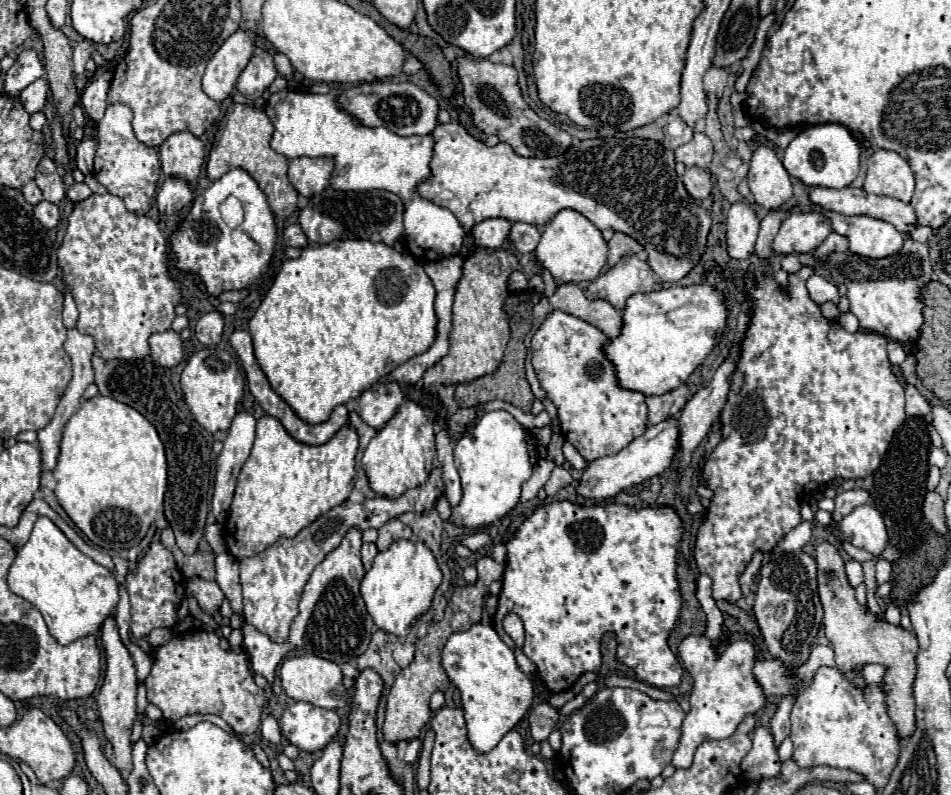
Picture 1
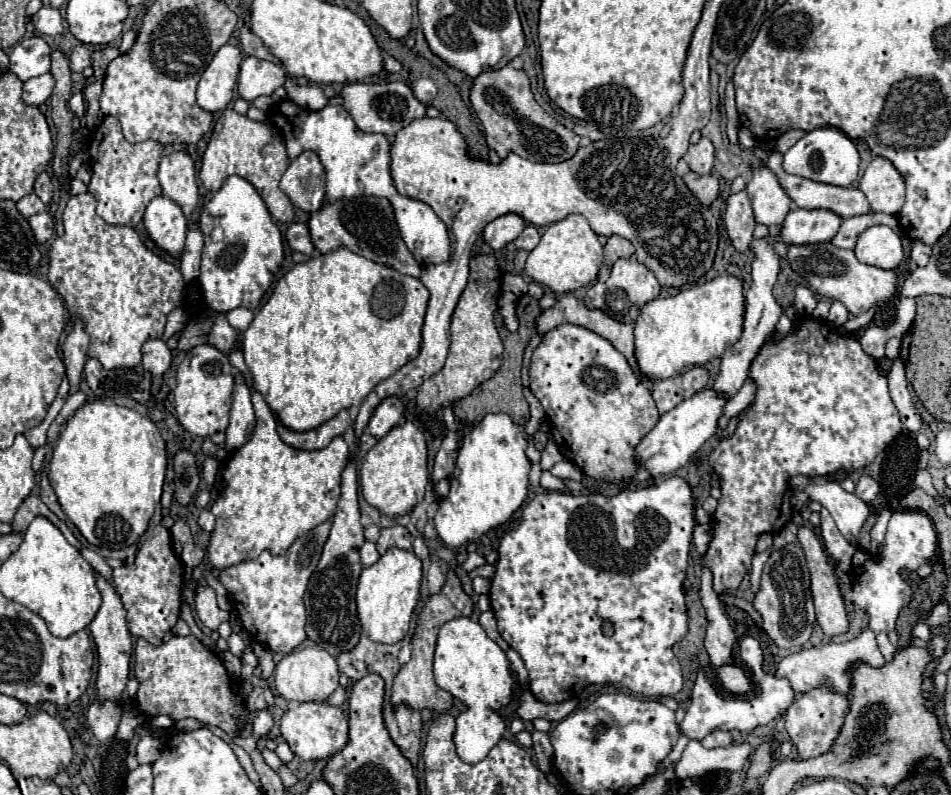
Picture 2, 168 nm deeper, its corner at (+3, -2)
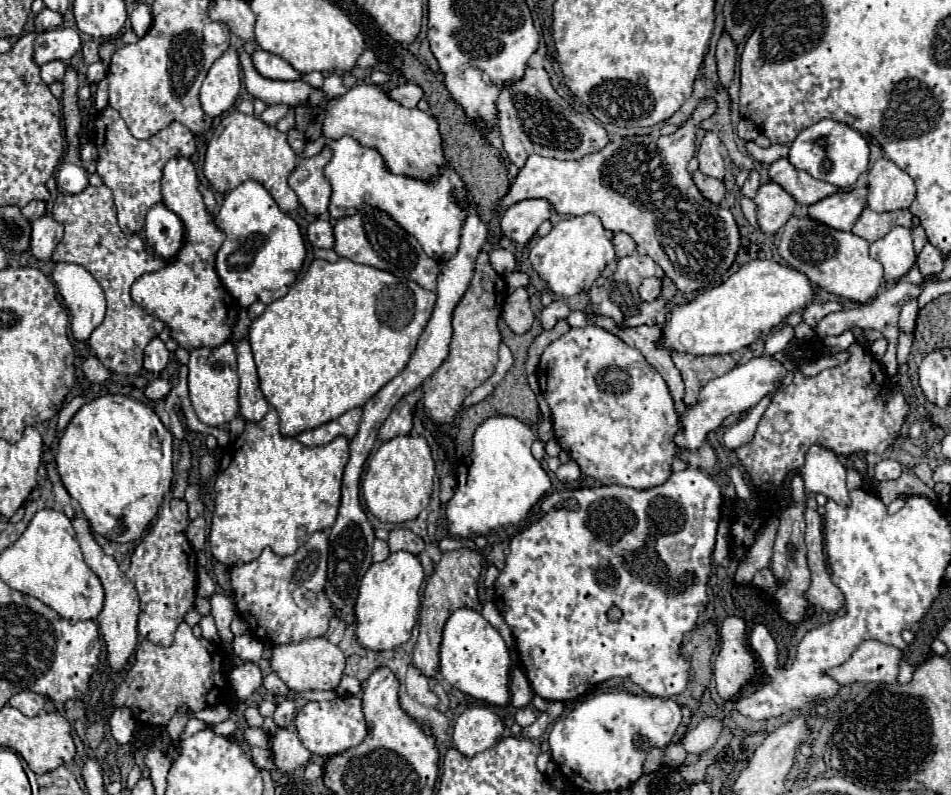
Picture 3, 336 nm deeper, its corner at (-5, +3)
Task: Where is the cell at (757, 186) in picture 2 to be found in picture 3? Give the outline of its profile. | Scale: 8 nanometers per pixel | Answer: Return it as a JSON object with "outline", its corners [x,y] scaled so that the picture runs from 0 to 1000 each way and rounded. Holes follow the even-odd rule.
{"outline":[[[804,230],[794,245],[796,281],[804,296],[815,296],[834,270],[838,253],[817,230]]]}

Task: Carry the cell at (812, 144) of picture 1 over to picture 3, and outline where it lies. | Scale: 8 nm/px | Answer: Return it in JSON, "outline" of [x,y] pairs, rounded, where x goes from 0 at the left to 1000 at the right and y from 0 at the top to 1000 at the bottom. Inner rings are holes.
{"outline":[[[865,150],[838,170],[830,187],[830,205],[861,228],[878,233],[880,238],[893,238],[914,210],[914,182],[897,160],[876,150]]]}

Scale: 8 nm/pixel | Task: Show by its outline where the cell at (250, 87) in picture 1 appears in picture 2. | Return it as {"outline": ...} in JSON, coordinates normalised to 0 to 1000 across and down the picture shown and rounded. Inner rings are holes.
{"outline":[[[260,70],[253,78],[249,116],[256,126],[266,128],[272,121],[285,121],[300,103],[300,88],[287,78]]]}

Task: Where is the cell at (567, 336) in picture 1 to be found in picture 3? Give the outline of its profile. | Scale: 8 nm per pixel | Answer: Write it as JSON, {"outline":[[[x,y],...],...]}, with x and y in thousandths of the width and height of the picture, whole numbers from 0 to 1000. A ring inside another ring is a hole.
{"outline":[[[628,409],[598,414],[569,447],[565,477],[579,514],[584,552],[615,597],[630,603],[634,610],[657,610],[674,618],[703,603],[708,595],[706,582],[712,572],[708,550],[716,542],[714,525],[701,482],[691,464],[678,454],[674,442],[661,436],[649,421]]]}

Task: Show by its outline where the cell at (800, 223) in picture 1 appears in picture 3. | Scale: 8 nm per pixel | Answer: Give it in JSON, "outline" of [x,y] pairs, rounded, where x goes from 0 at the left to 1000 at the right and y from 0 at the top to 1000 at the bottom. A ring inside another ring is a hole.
{"outline":[[[897,235],[889,240],[880,240],[857,258],[851,260],[851,270],[855,275],[863,275],[863,281],[882,288],[882,291],[895,291],[899,278],[903,275],[905,265],[912,258],[912,235]]]}

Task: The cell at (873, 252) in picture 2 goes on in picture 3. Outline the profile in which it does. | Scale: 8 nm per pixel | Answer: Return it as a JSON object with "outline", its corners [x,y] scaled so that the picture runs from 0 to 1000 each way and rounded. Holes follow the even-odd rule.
{"outline":[[[941,286],[928,301],[916,306],[916,323],[928,333],[931,353],[945,353],[956,343],[964,323],[960,316],[958,291],[952,286]]]}

